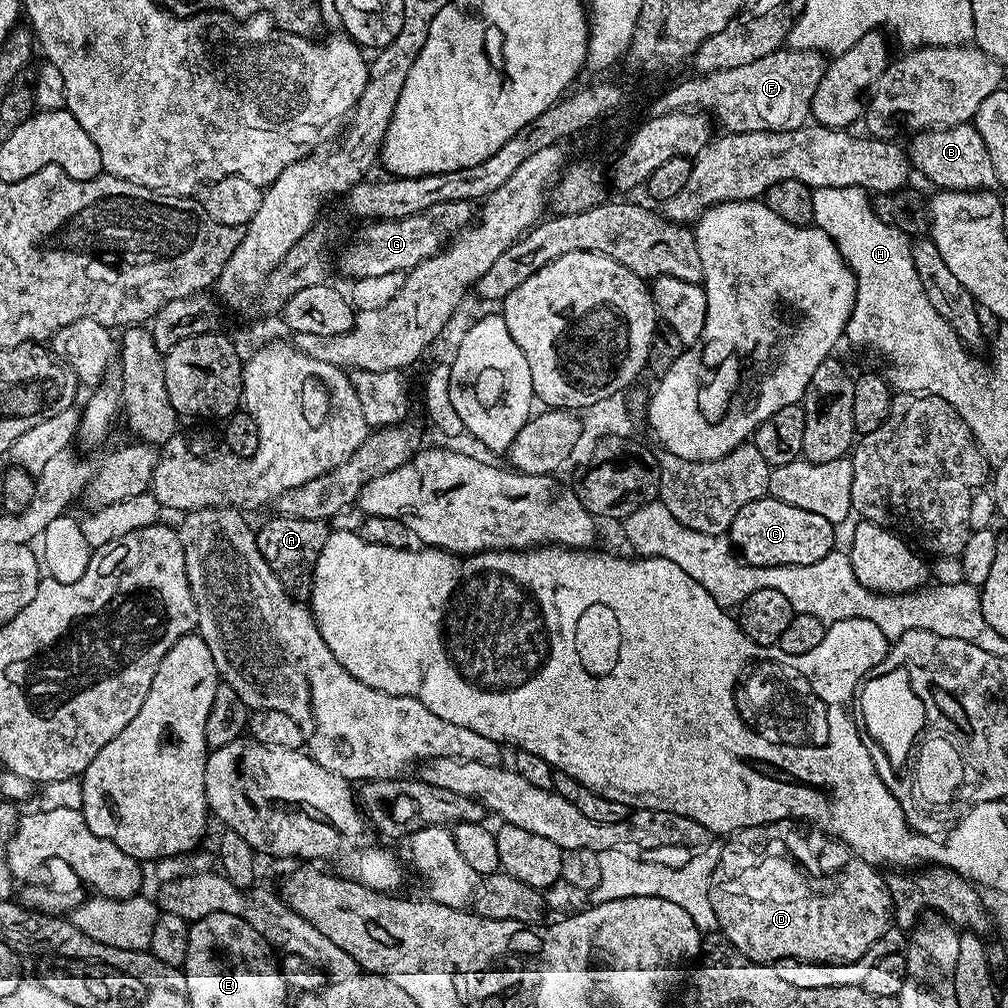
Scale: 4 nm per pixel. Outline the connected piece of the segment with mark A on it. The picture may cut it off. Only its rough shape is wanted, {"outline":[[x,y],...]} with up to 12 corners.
{"outline":[[279,514],[258,550],[293,600],[307,601],[323,520]]}

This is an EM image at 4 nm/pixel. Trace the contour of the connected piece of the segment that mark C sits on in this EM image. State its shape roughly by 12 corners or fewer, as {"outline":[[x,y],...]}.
{"outline":[[766,495],[726,535],[743,563],[816,563],[833,524]]}

